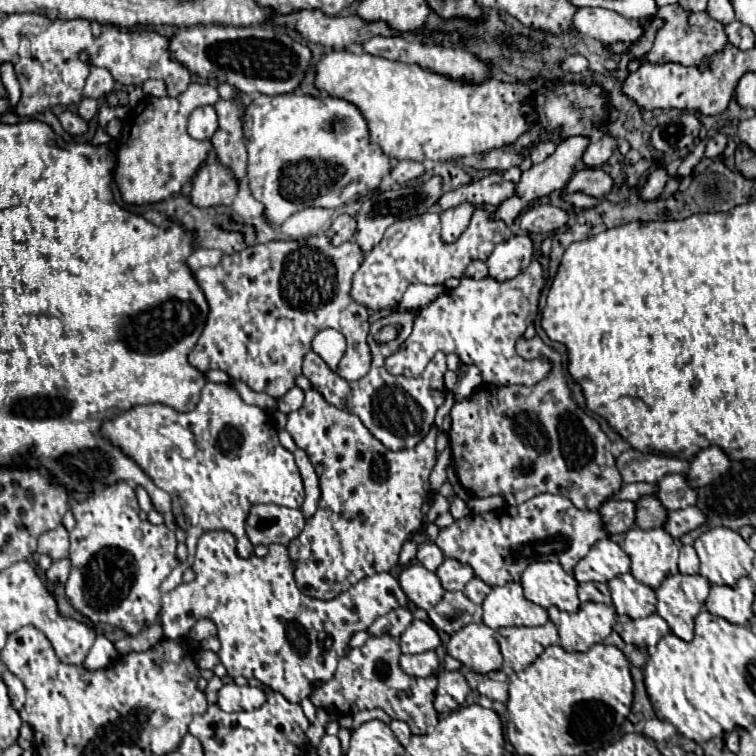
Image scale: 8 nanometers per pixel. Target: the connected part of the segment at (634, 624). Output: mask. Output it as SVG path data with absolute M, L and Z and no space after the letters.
M656 613L636 620L628 616L618 616L616 622L623 626L620 635L623 641L637 647L655 646L668 634L667 622Z

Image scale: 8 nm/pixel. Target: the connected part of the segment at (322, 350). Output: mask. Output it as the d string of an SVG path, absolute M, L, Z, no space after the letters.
M326 328L322 332L318 332L312 340L312 350L316 354L322 356L322 360L332 368L336 370L344 350L346 350L346 340L344 336L338 332L338 330L332 330L332 328Z

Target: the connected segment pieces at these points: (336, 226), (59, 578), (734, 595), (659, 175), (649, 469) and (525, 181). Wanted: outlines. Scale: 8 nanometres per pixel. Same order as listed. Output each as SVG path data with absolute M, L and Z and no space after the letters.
M342 214L342 216L338 216L338 218L332 222L332 226L330 226L330 230L326 232L326 236L330 238L332 246L340 246L340 244L352 240L354 230L356 230L356 222L354 222L354 218Z
M64 558L64 560L52 562L52 566L46 572L46 578L50 582L62 582L64 584L68 580L68 574L70 574L70 560Z
M712 586L704 604L710 614L726 618L732 624L748 626L748 620L754 616L752 598L742 596L736 588L730 586Z
M656 168L656 170L652 170L647 176L646 184L644 184L642 192L639 194L640 199L650 202L658 200L660 194L662 194L664 190L666 180L668 180L668 174L666 174L664 168Z
M638 450L622 452L616 458L616 466L626 484L632 482L656 484L666 474L684 474L688 470L686 460L662 454L642 454Z
M572 136L572 138L560 140L560 142L556 144L556 152L554 152L552 156L548 156L542 164L534 164L530 170L522 172L520 180L516 182L514 194L512 194L510 198L506 198L506 202L500 202L500 204L496 206L496 210L492 212L490 218L498 218L498 220L506 222L508 226L512 226L514 220L522 214L524 208L534 206L536 200L540 200L540 198L544 198L544 196L550 196L554 190L560 190L562 186L566 186L566 182L570 180L570 176L572 176L572 172L574 172L574 166L576 166L578 160L582 158L582 152L584 152L584 148L586 148L588 144L590 144L590 140L584 138L584 136Z

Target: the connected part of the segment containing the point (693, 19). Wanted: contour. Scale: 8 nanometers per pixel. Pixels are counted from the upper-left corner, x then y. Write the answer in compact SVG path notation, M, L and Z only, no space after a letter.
M670 4L670 6L662 6L658 10L658 16L664 18L664 26L658 30L656 40L654 40L654 48L644 56L648 62L680 62L684 66L702 66L702 60L714 52L720 52L726 46L726 34L724 34L724 26L710 18L708 12L690 12L686 8L682 8L680 4Z

